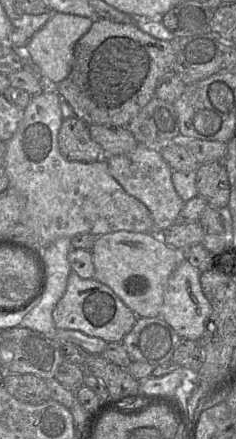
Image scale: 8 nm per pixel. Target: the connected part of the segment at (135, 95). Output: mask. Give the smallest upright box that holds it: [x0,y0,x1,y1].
[55,18,176,127]

